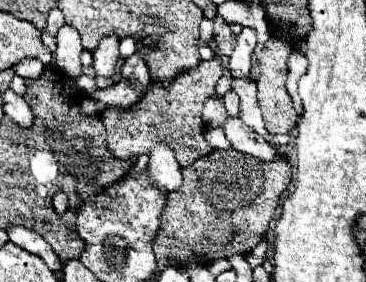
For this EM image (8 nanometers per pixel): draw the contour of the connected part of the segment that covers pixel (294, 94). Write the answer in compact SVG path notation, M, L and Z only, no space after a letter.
M292 53L290 59L288 59L288 81L286 81L286 89L294 101L294 109L298 113L302 113L302 103L300 103L300 97L298 97L298 79L306 73L308 69L308 61L304 55L300 53Z

